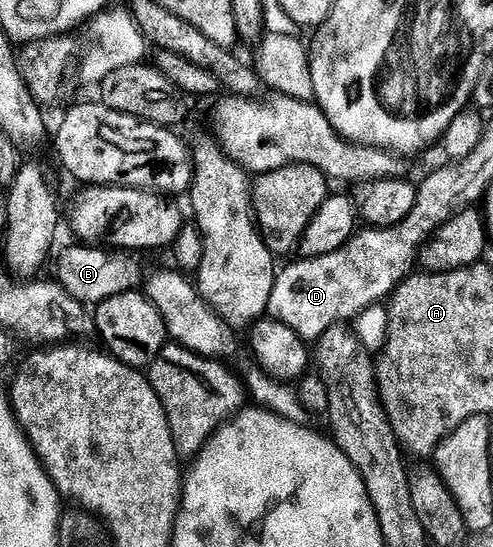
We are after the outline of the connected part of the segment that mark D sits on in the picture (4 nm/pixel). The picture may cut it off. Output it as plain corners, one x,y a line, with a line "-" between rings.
360,230
330,254
298,258
277,271
267,315
289,326
303,340
314,342
338,321
351,321
369,305
387,299
409,275
412,260
425,242
422,236
372,236

